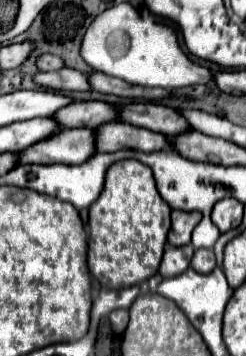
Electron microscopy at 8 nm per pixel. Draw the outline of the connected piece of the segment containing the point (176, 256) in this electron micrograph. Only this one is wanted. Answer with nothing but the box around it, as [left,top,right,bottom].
[158,245,194,277]

